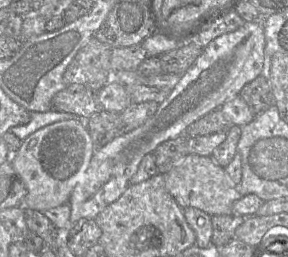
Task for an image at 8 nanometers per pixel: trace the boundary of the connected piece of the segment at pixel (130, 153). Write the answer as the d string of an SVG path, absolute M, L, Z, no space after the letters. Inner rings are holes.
M262 20L245 22L236 31L223 34L211 41L194 64L181 75L179 82L168 97L158 105L156 112L144 124L129 132L119 134L94 151L86 172L74 187L68 201L71 208L71 224L81 219L95 219L108 205L115 202L128 187L129 180L136 173L145 155L152 153L161 143L182 136L192 123L214 110L219 110L226 101L237 97L244 85L261 75L265 58L264 22Z

